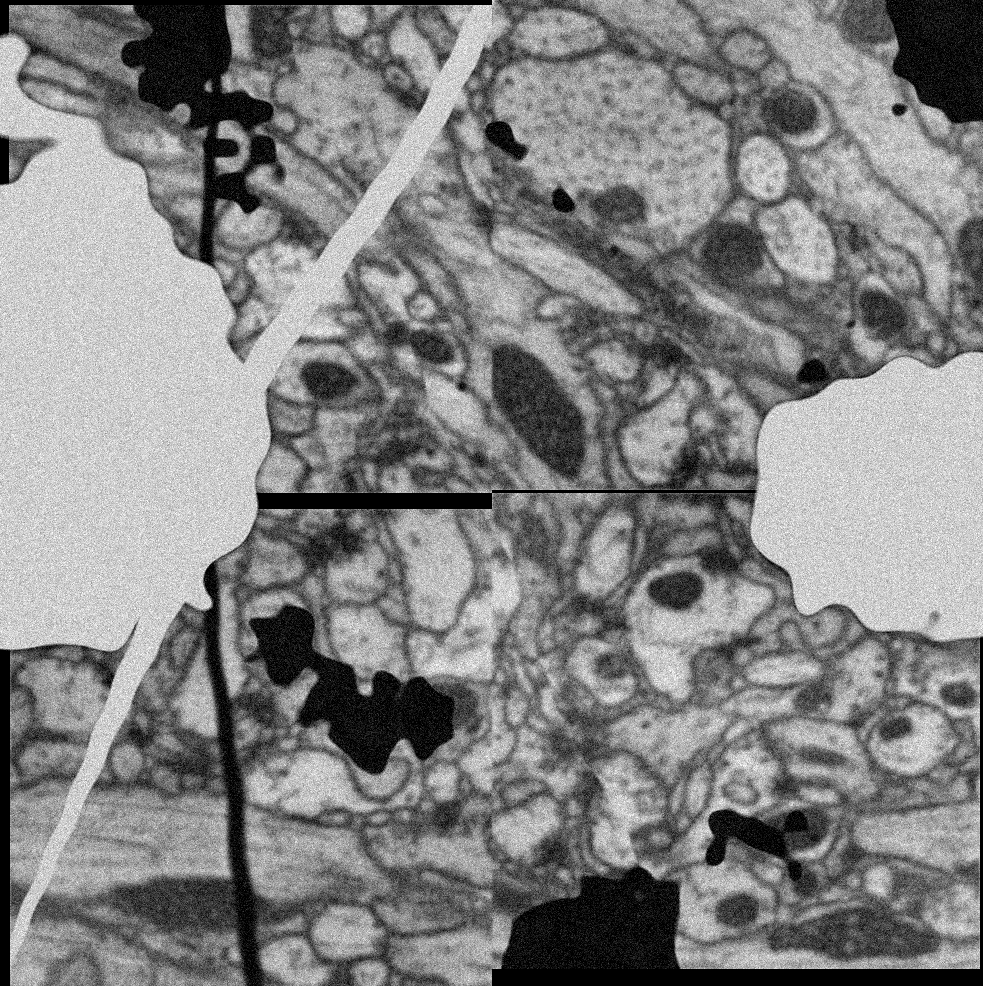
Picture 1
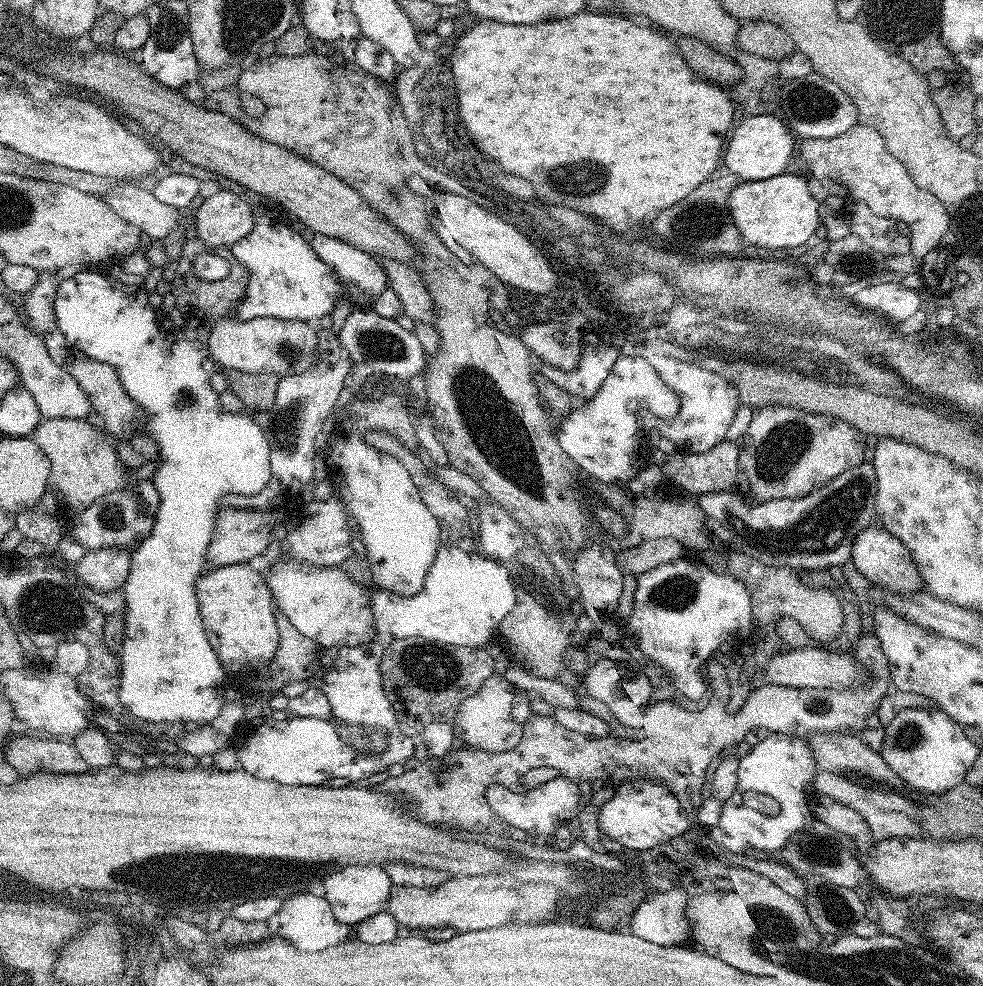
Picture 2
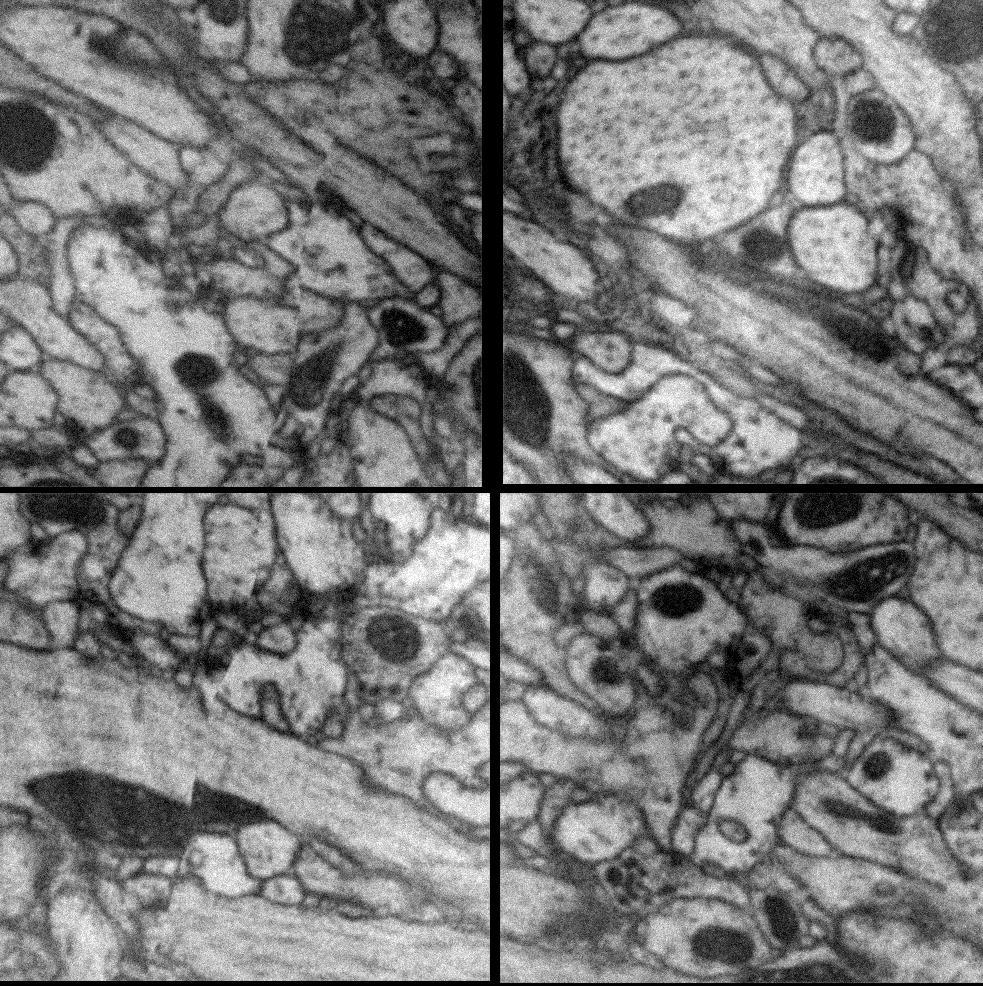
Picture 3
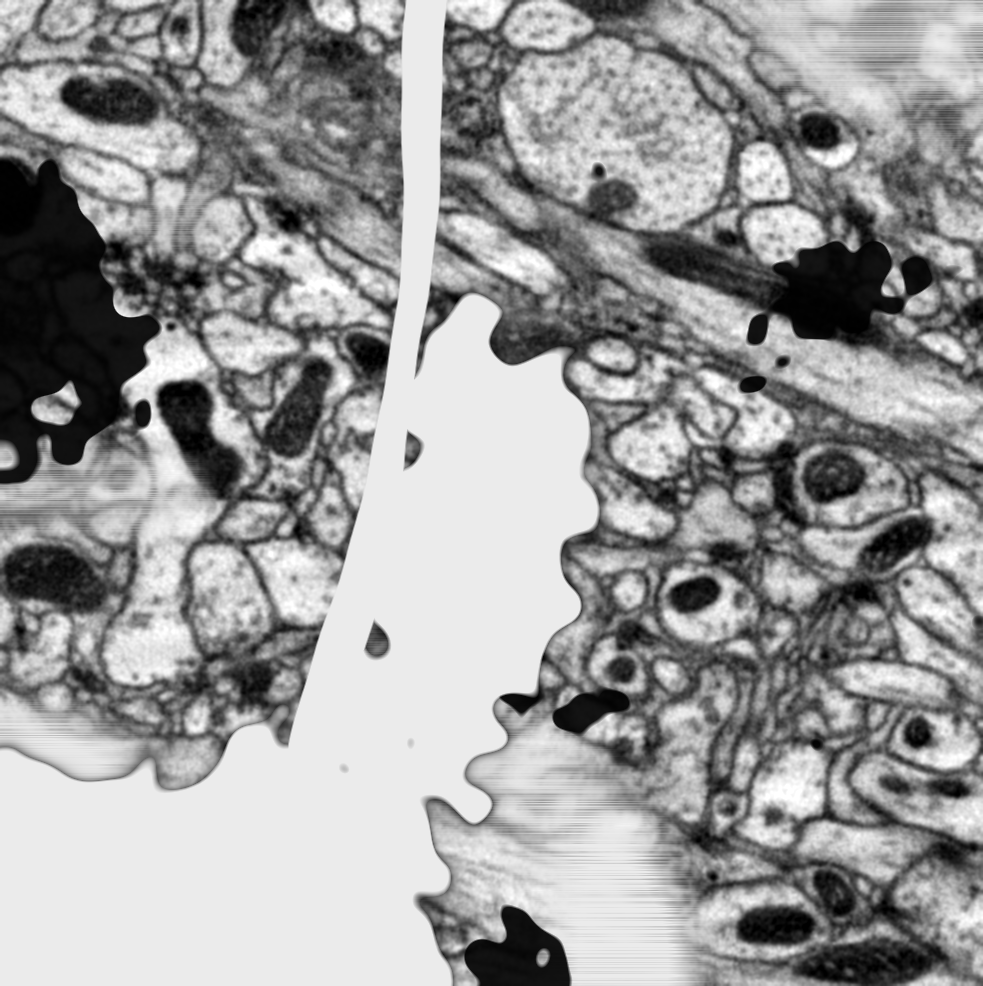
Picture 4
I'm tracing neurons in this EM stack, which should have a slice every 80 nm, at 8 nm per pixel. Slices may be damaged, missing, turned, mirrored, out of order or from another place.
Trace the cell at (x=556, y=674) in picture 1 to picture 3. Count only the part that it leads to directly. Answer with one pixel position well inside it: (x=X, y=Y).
(x=472, y=650)

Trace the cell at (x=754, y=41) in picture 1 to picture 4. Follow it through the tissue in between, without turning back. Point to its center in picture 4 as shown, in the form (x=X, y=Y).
(x=771, y=71)

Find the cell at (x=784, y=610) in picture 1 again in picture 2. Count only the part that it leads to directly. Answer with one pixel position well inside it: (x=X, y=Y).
(x=820, y=615)

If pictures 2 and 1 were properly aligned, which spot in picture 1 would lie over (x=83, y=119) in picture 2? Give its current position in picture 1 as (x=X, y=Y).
(x=129, y=109)

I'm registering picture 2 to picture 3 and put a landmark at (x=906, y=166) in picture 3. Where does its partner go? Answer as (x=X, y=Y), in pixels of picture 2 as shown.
(x=852, y=139)

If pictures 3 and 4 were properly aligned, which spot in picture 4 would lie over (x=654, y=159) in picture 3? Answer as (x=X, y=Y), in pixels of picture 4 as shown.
(x=602, y=156)

